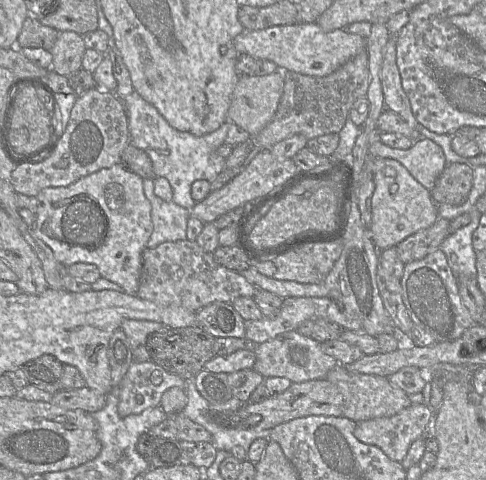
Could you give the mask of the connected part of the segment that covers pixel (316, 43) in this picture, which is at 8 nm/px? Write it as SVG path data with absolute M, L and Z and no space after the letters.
M297 22L276 25L260 30L244 30L233 41L239 54L249 54L255 59L274 62L282 71L294 71L310 76L327 76L363 50L367 50L367 39L346 29L323 31L316 22Z

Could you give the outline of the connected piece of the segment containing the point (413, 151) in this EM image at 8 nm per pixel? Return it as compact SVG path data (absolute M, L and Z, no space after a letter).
M375 135L369 147L369 153L371 157L397 160L430 193L447 166L442 148L422 135L413 140L409 149L388 147Z

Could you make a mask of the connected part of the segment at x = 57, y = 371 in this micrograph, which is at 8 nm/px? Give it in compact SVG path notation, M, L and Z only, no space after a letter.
M44 354L21 367L29 383L51 394L61 391L64 365L54 356Z

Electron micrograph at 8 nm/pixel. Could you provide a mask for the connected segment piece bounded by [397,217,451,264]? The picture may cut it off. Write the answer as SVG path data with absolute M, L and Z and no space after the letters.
M439 217L430 227L408 236L397 245L400 260L404 263L418 261L440 248L448 235L450 221Z

